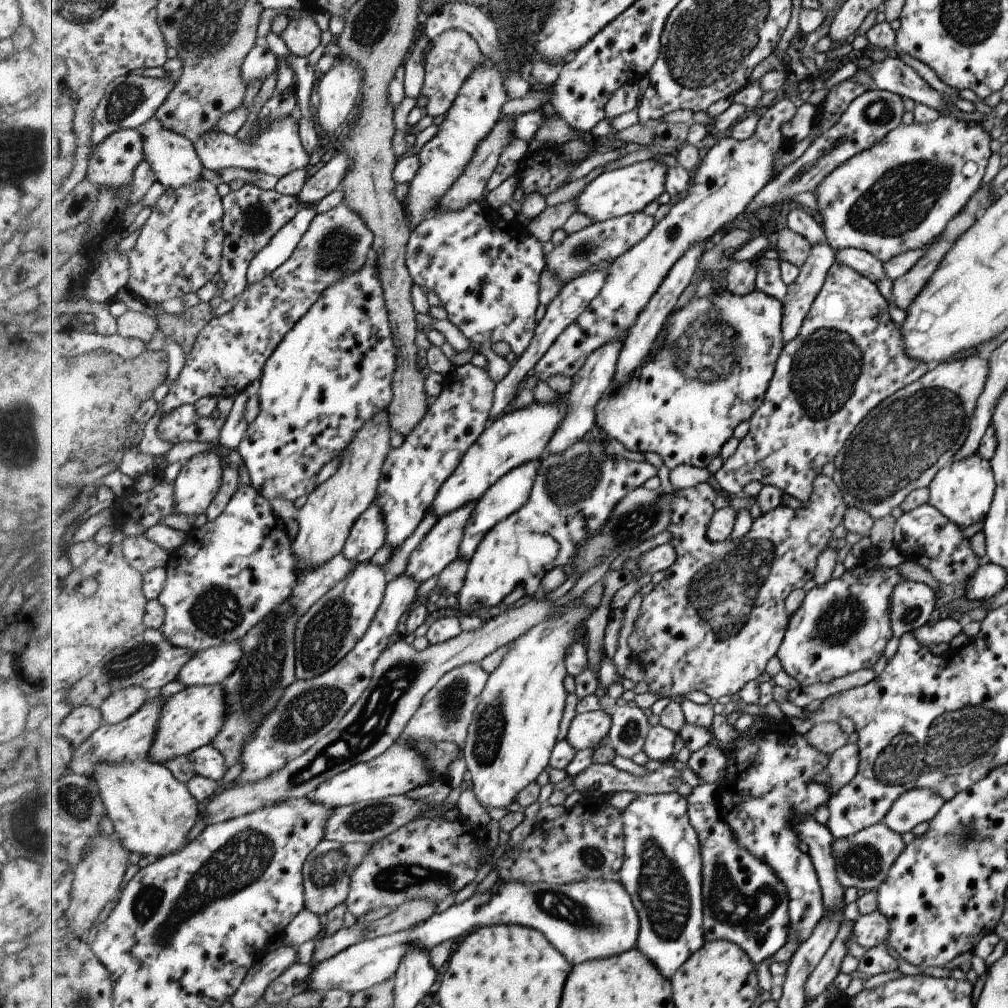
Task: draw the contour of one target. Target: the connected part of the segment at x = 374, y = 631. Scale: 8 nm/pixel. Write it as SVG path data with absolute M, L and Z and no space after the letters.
M406 573L399 578L390 579L384 603L365 638L359 640L359 644L329 672L311 680L297 679L285 690L285 696L281 698L277 708L259 726L257 736L249 740L249 744L245 744L240 761L243 769L235 787L261 784L261 780L269 780L269 776L275 776L292 760L301 758L318 740L340 726L341 720L356 706L372 683L377 660L390 647L391 638L397 632L403 614L416 600L417 590L422 583Z

